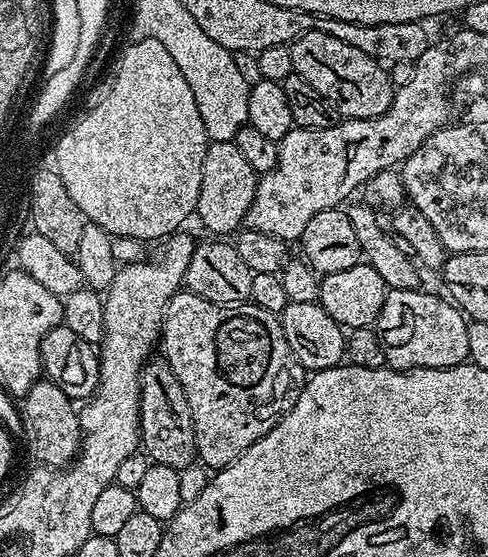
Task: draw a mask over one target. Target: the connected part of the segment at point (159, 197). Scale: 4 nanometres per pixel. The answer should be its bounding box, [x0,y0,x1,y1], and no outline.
[55,38,211,242]

